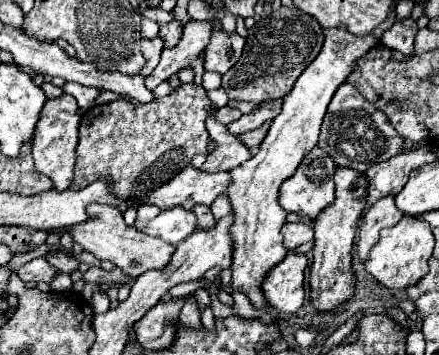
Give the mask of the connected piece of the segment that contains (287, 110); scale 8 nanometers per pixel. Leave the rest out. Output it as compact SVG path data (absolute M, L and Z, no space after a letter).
M344 27L324 29L324 35L326 41L322 45L322 51L298 77L294 89L284 97L282 111L272 121L270 131L260 145L260 151L250 161L230 171L232 187L228 187L228 195L236 213L236 231L232 231L234 241L232 287L246 293L250 303L262 311L270 311L270 305L266 303L260 289L264 275L288 253L286 247L282 245L280 235L280 229L286 223L286 211L278 203L280 183L292 177L296 173L296 167L302 163L304 155L308 155L308 151L316 147L326 107L336 89L354 71L356 61L378 45L378 39L374 35L352 35L344 31Z

